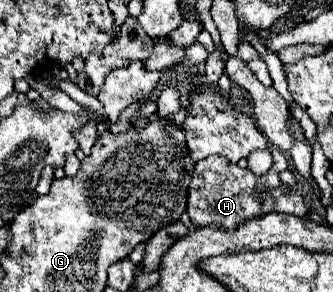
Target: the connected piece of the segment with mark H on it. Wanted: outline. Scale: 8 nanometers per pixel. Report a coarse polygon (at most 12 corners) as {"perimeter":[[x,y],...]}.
{"perimeter":[[223,156],[199,160],[187,212],[197,228],[233,232],[283,212],[305,218],[307,204],[279,178]]}

